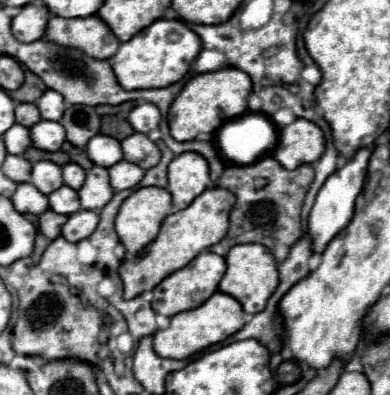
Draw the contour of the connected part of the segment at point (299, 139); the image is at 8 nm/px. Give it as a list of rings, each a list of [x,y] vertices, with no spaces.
[[[297,118],[279,132],[279,144],[273,158],[285,168],[295,170],[301,164],[313,164],[325,152],[325,140],[319,126]]]

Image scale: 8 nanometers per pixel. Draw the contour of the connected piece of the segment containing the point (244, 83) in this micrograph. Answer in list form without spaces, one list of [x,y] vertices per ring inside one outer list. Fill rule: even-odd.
[[[221,68],[193,76],[173,100],[167,120],[169,132],[177,142],[193,140],[199,132],[215,132],[223,122],[247,112],[247,98],[251,94],[251,78],[239,68]]]

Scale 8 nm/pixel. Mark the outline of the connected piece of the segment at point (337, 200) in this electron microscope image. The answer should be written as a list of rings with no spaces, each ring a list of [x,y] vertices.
[[[371,148],[357,150],[355,158],[349,160],[335,174],[331,174],[327,178],[327,182],[323,184],[323,188],[319,190],[319,194],[315,198],[315,204],[313,204],[313,208],[309,212],[309,218],[307,218],[307,232],[309,232],[309,238],[311,238],[311,250],[315,254],[323,252],[325,246],[335,238],[335,234],[339,234],[339,230],[343,230],[343,226],[347,226],[347,222],[351,222],[353,212],[355,212],[355,198],[363,190],[363,182],[365,182],[365,176],[367,176],[367,164],[369,164],[371,152],[373,152]]]

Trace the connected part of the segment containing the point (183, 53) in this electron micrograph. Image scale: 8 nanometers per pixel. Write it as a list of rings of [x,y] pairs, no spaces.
[[[157,20],[129,42],[123,42],[119,50],[109,58],[117,82],[125,90],[143,90],[143,88],[165,88],[173,82],[179,82],[195,62],[201,52],[199,36],[189,30],[181,20]]]

